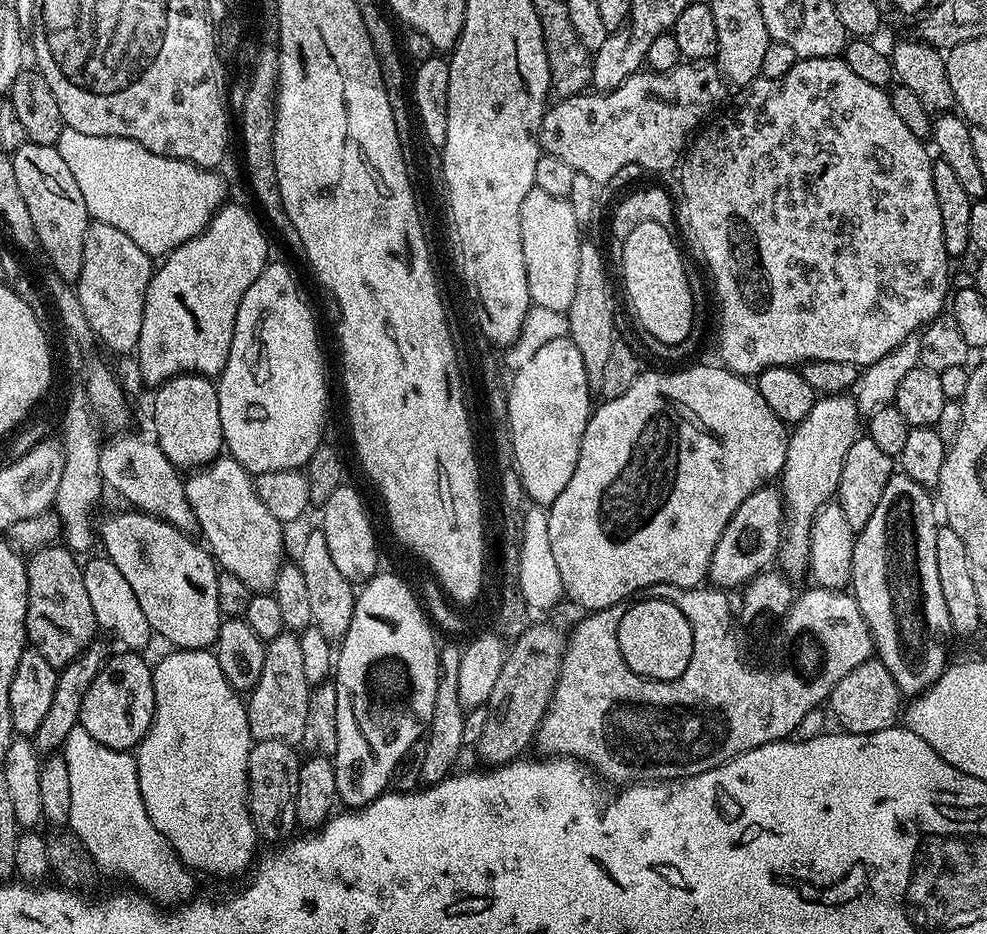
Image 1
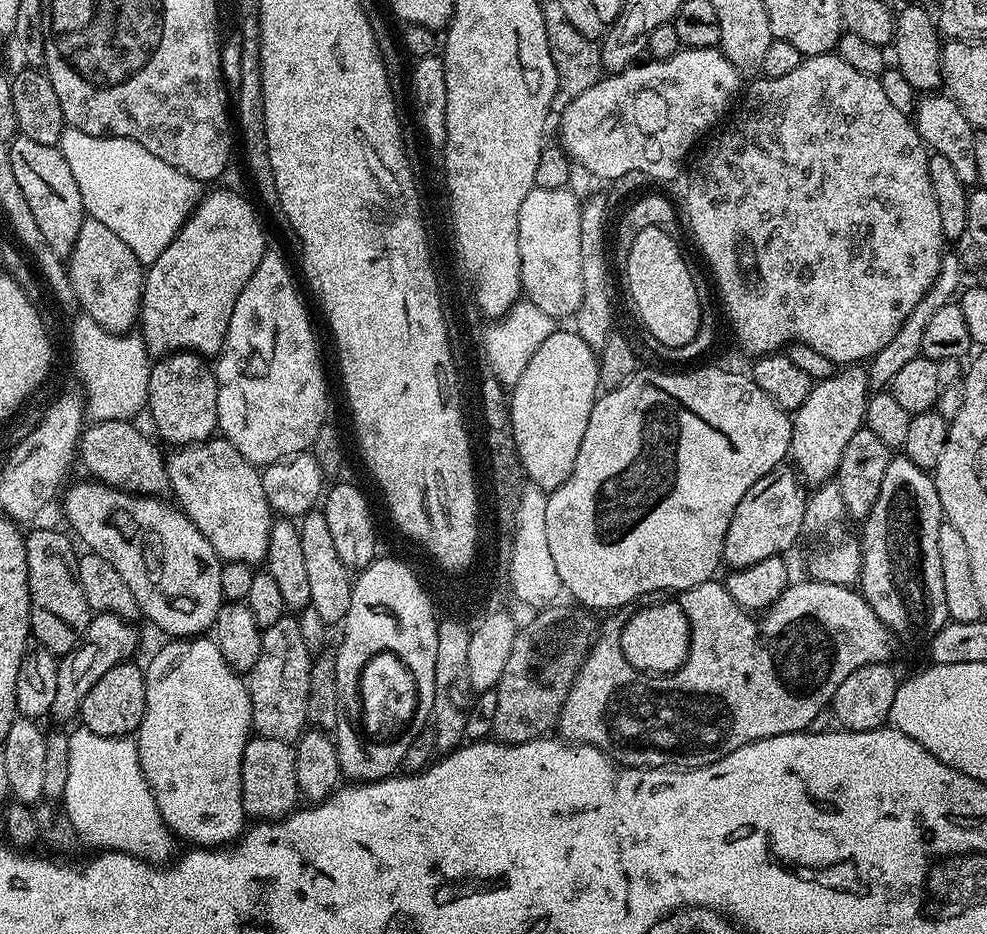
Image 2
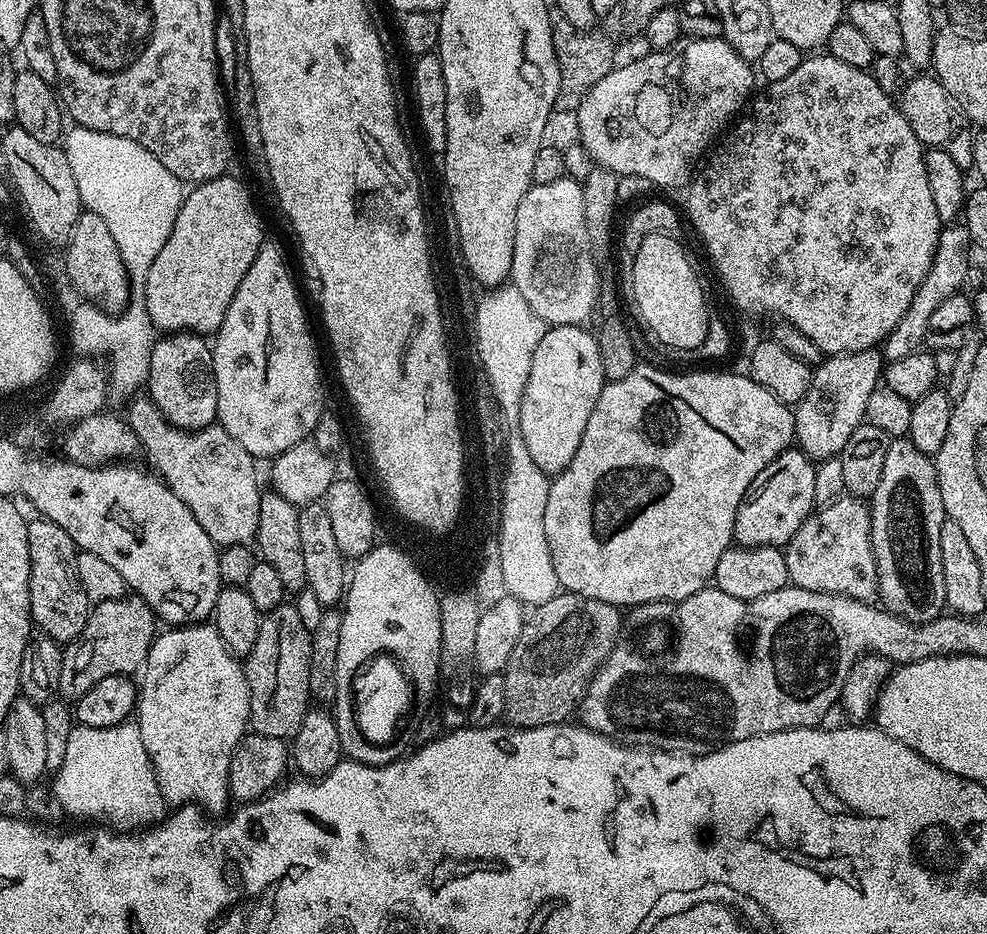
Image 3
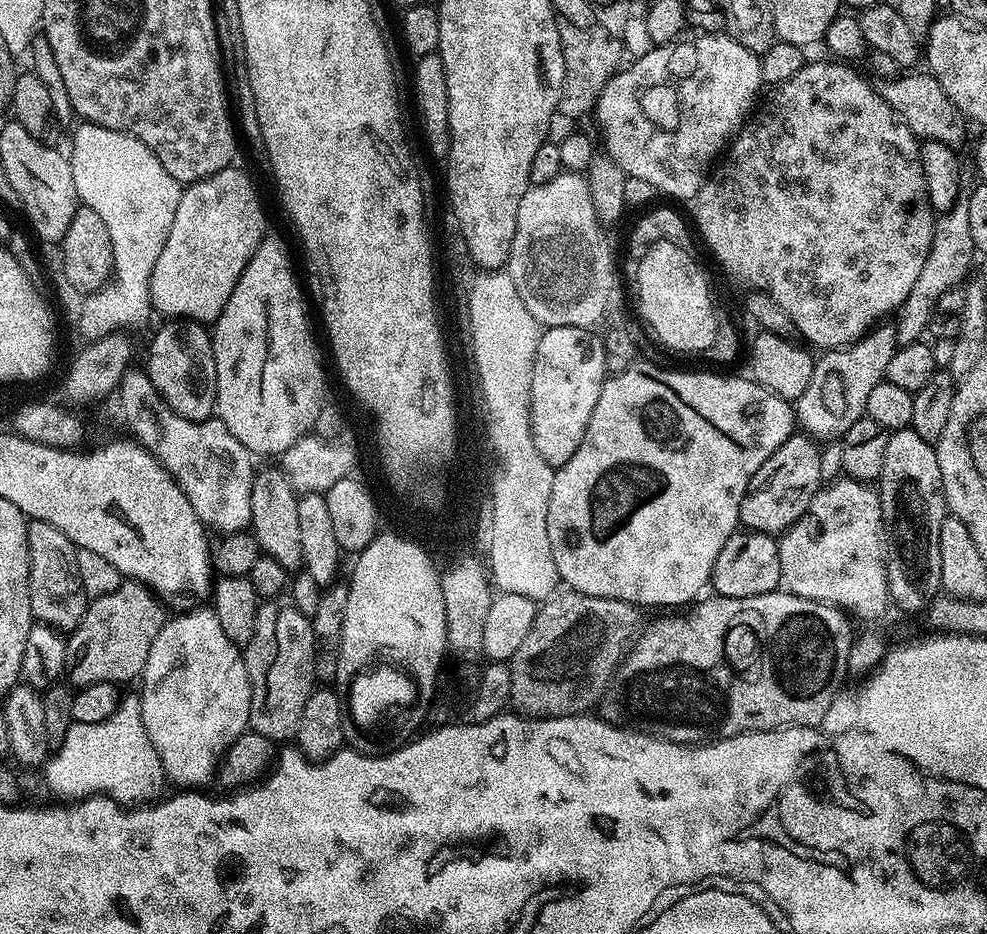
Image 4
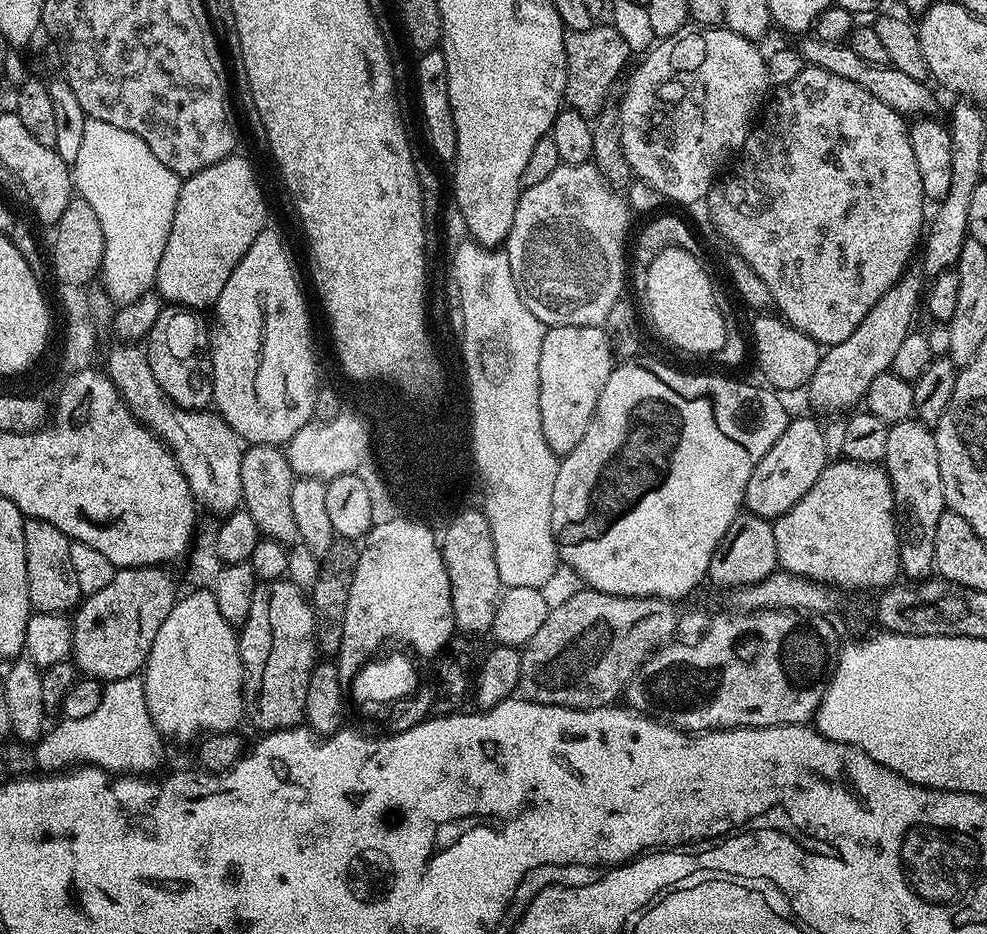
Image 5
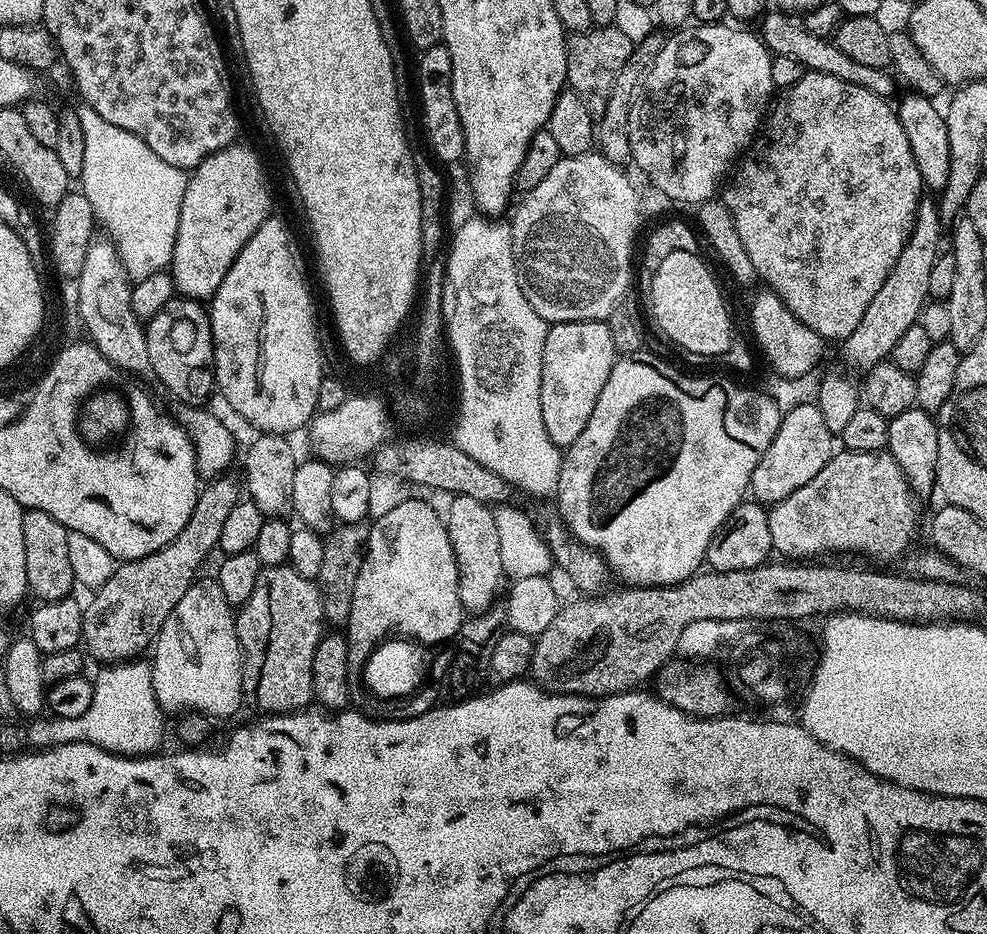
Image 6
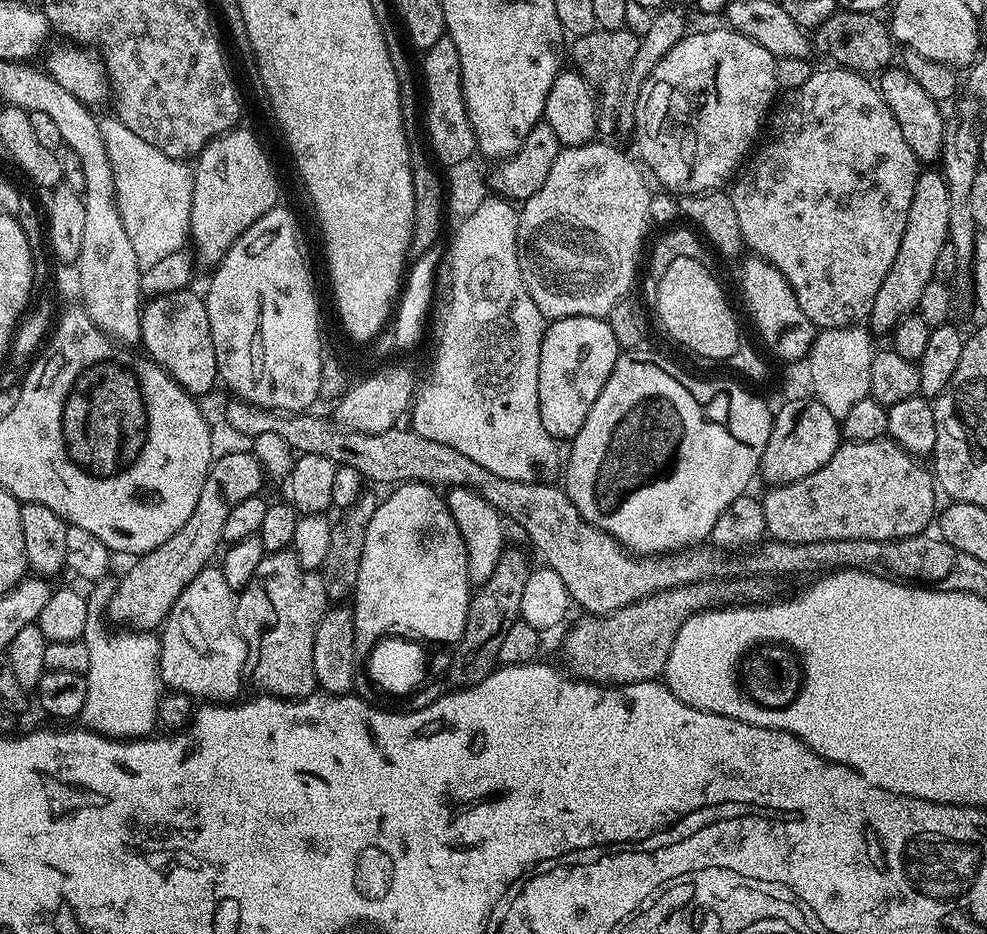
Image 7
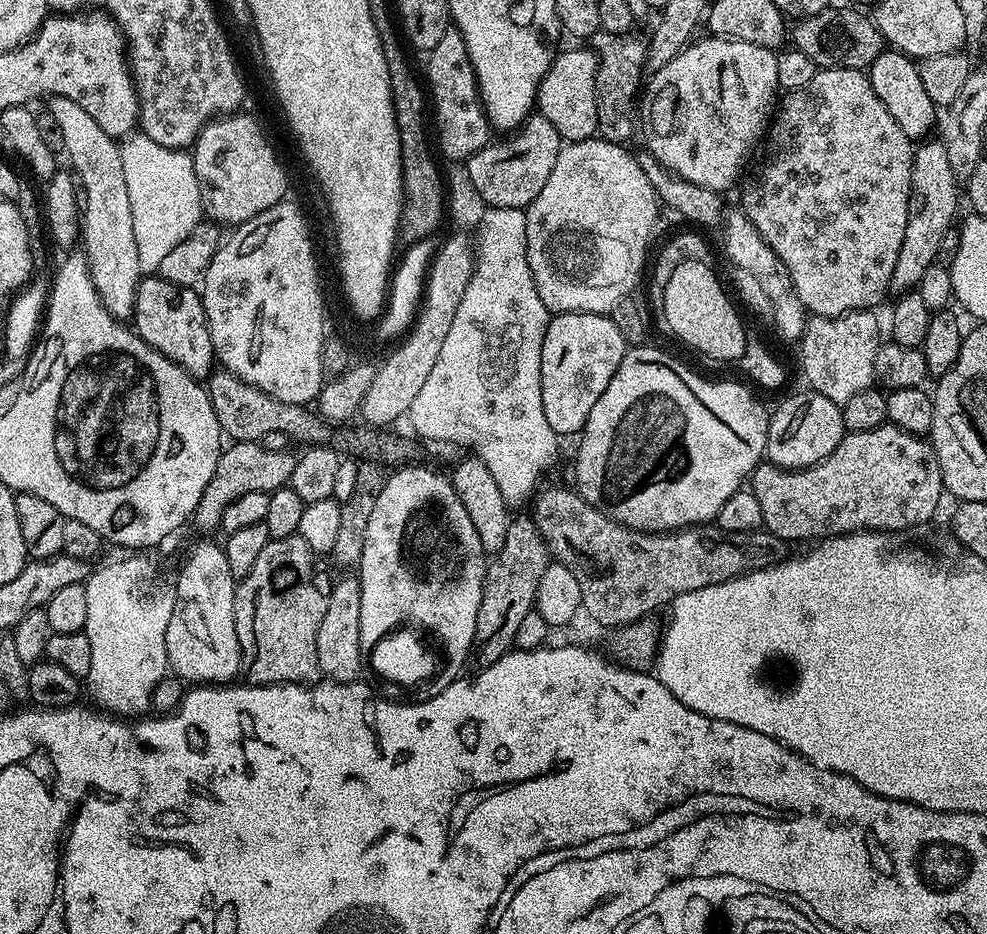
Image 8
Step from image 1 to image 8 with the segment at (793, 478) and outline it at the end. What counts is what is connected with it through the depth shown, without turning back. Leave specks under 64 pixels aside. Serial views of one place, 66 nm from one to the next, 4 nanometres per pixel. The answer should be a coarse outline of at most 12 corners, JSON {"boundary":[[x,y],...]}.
{"boundary":[[940,138],[915,145],[892,288],[915,289],[962,202]]}

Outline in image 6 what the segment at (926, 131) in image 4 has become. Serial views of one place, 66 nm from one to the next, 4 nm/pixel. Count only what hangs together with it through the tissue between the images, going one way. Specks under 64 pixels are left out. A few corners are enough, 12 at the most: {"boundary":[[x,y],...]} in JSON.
{"boundary":[[763,13],[758,35],[773,56],[854,82],[885,98],[891,71],[862,66],[795,15]]}

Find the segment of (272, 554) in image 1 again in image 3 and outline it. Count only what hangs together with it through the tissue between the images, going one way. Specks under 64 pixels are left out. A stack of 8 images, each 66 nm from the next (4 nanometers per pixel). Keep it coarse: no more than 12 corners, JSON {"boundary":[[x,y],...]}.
{"boundary":[[126,421],[218,546],[255,541],[257,461],[219,426]]}

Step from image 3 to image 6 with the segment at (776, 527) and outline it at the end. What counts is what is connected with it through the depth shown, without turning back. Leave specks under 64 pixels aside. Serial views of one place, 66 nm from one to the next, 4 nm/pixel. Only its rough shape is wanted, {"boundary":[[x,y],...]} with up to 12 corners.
{"boundary":[[820,405],[780,417],[750,492],[782,502],[834,454]]}

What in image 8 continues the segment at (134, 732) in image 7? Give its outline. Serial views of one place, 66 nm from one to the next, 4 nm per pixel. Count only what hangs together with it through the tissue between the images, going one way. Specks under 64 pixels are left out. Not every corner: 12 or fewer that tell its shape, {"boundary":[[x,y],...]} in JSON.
{"boundary":[[128,554],[89,575],[86,688],[140,718],[169,675],[174,596]]}

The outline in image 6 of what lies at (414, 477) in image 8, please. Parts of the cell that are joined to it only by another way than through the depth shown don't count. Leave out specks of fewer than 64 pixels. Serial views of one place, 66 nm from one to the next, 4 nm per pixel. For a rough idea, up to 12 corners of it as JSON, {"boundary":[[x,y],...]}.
{"boundary":[[424,500],[381,511],[350,606],[348,683],[383,636],[459,637],[456,554]]}

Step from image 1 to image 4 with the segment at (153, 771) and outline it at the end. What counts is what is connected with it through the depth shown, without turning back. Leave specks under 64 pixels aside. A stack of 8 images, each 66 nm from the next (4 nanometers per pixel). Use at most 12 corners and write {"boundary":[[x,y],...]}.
{"boundary":[[211,607],[165,619],[138,689],[165,777],[203,789],[249,727]]}

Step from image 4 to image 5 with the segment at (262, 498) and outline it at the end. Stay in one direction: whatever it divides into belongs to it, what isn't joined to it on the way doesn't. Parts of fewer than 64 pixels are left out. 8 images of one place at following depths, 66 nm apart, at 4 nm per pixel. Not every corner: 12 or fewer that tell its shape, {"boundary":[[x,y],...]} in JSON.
{"boundary":[[279,445],[242,460],[242,502],[263,537],[297,539],[295,479]]}

